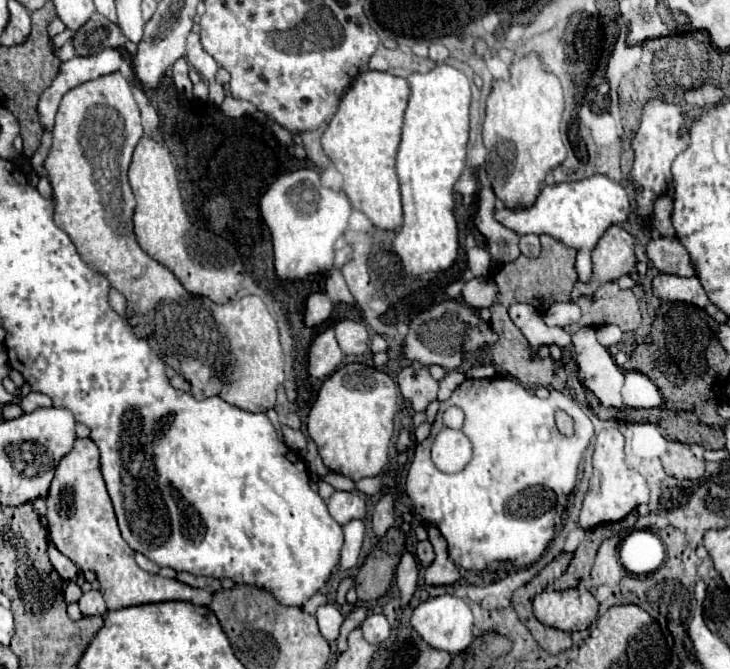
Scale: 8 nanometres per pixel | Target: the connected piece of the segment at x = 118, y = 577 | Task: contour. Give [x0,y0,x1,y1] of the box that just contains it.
[47,439,211,609]

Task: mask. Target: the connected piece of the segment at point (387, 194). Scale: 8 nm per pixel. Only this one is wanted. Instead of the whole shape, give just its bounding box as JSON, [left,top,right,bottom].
[321,71,409,231]

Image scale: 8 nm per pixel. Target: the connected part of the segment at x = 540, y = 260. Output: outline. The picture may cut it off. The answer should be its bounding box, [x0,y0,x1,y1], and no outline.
[495,235,577,313]

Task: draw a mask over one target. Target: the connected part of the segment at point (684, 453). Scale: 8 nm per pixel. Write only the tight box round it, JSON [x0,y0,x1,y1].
[661,443,705,479]

